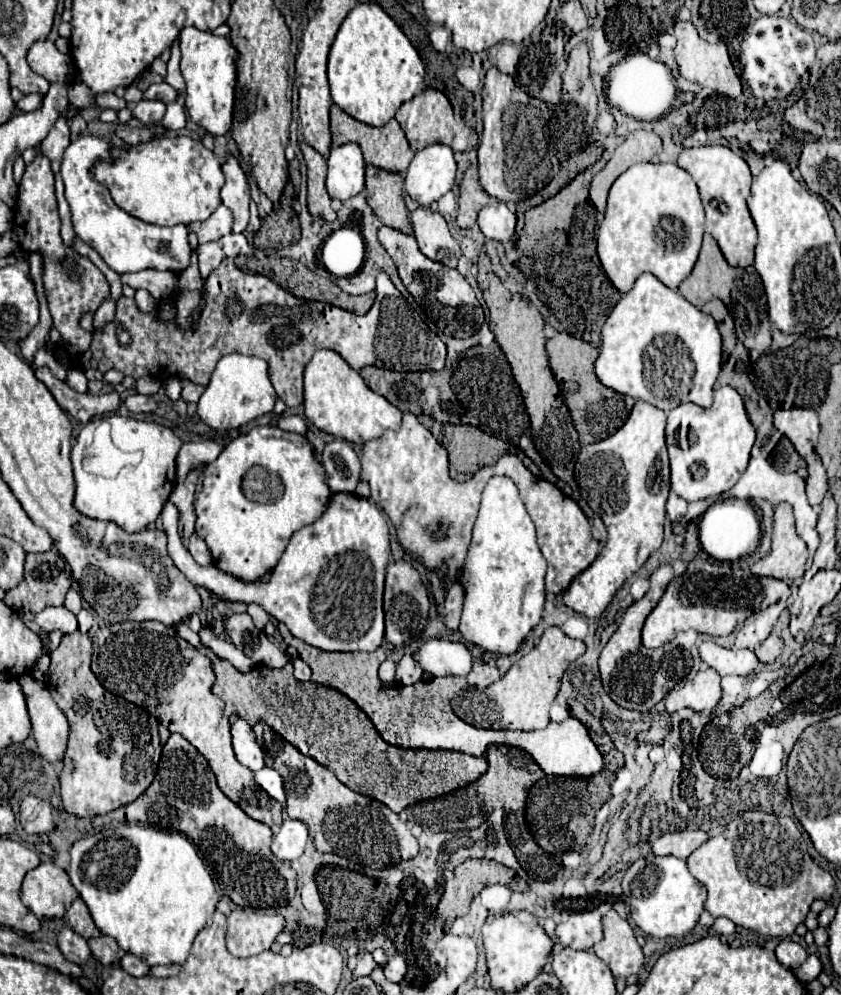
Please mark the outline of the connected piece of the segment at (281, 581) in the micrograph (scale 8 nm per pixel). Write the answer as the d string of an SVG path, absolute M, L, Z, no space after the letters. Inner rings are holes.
M335 493L329 501L327 511L311 525L299 529L293 533L283 557L279 559L277 567L271 571L269 581L253 581L245 583L235 579L233 575L211 567L201 567L195 563L191 553L185 549L183 539L177 531L177 519L179 511L171 501L163 507L163 527L169 539L169 555L175 561L177 569L183 571L183 575L199 585L215 593L217 597L225 601L241 601L241 603L257 603L261 605L269 615L273 615L277 621L285 623L289 633L313 647L319 647L323 651L375 651L381 647L385 639L385 617L383 617L383 583L385 583L385 567L389 561L389 525L381 509L371 503L369 499L351 495L351 493Z

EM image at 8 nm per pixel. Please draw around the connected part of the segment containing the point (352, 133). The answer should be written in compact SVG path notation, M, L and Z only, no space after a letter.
M333 105L330 109L330 131L332 136L331 147L339 147L343 143L353 141L361 147L367 165L375 165L375 167L381 167L381 169L391 171L391 173L403 173L413 159L413 151L405 139L405 133L395 119L391 119L383 127L371 127L371 125L365 125L365 123L353 119L351 115L347 115L341 107Z

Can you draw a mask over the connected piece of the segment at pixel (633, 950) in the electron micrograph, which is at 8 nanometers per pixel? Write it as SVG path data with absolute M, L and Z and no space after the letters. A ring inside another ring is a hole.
M609 909L603 915L603 933L603 941L593 947L597 957L609 965L615 977L627 979L635 975L643 965L643 951L627 919L619 917L615 909Z

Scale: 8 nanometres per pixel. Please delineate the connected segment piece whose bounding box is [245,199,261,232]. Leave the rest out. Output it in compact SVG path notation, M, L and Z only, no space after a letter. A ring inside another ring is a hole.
M252 199L250 201L249 208L250 208L250 219L245 232L256 232L259 230L261 223L257 205Z

